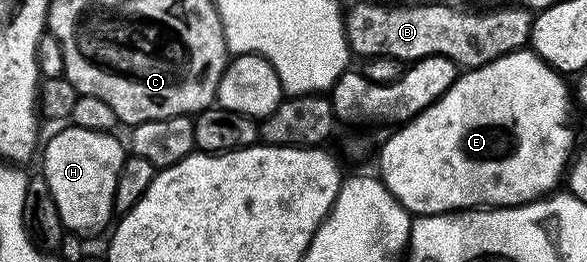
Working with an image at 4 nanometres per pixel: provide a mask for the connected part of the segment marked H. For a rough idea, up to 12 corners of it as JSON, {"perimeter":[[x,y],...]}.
{"perimeter":[[72,124],[44,150],[60,222],[107,224],[123,141]]}

